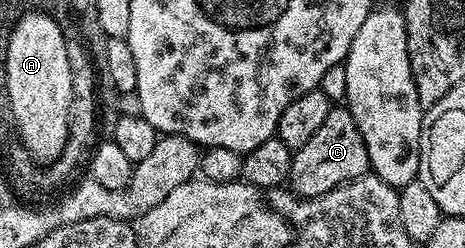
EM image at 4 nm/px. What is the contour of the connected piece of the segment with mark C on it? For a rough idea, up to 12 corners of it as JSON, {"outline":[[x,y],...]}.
{"outline":[[348,107],[296,149],[288,183],[321,196],[370,171]]}

